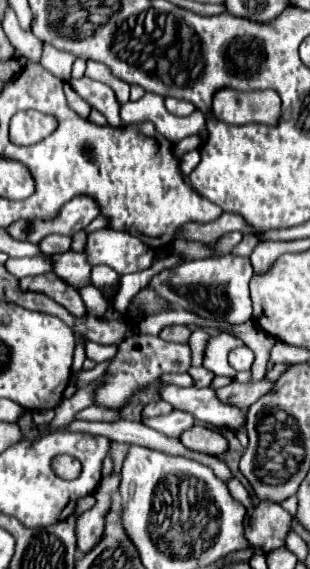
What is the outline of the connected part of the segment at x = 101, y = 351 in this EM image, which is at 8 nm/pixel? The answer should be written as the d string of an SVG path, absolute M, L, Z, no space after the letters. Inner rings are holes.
M86 342L86 358L94 360L96 364L110 360L110 356L115 356L118 347L116 345L101 345L96 342Z

